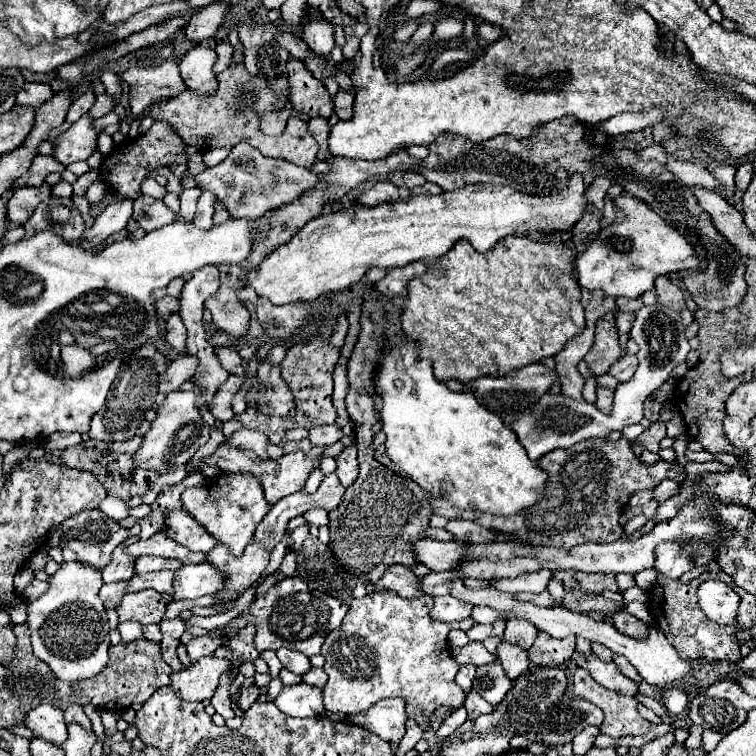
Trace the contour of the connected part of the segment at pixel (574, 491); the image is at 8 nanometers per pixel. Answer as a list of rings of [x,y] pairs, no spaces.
[[[603,438],[583,440],[569,448],[557,448],[547,452],[539,460],[539,468],[549,474],[543,498],[531,508],[521,510],[515,516],[487,516],[477,514],[479,526],[509,534],[527,544],[545,544],[557,548],[571,548],[585,542],[615,542],[623,534],[619,524],[621,510],[637,490],[653,488],[665,478],[683,482],[685,468],[677,462],[659,460],[653,466],[645,466],[631,450],[627,438],[609,442]]]

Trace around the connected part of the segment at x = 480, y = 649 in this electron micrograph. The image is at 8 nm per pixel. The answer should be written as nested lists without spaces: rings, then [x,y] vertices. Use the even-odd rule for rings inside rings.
[[[469,642],[463,648],[453,648],[451,656],[453,656],[453,660],[457,660],[457,664],[475,664],[475,666],[481,666],[481,664],[495,662],[493,654],[487,652],[487,648],[483,646],[483,642]]]

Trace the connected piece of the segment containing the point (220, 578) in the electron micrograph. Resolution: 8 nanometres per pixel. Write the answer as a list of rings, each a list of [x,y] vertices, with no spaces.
[[[211,562],[201,564],[189,564],[177,570],[177,588],[173,598],[185,600],[185,598],[199,598],[205,594],[217,594],[225,588],[227,576],[213,566]]]

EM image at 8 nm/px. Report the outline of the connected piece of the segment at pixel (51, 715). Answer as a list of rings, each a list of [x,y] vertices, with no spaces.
[[[39,704],[25,718],[25,726],[35,732],[37,738],[45,738],[53,744],[63,744],[67,740],[67,724],[63,722],[63,710],[55,704]]]

